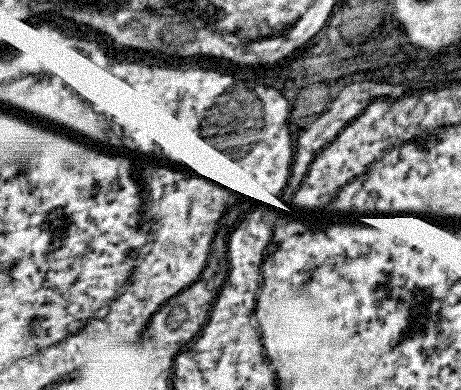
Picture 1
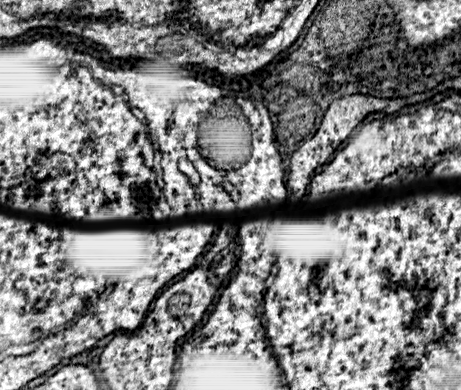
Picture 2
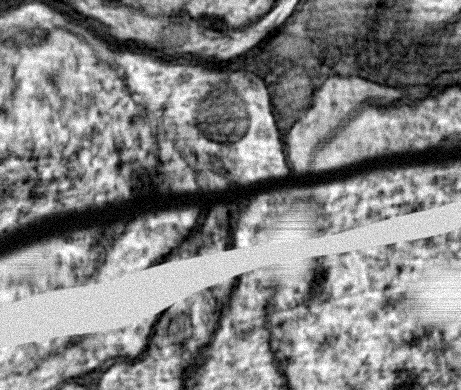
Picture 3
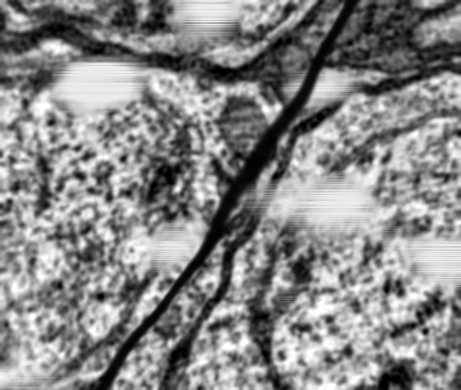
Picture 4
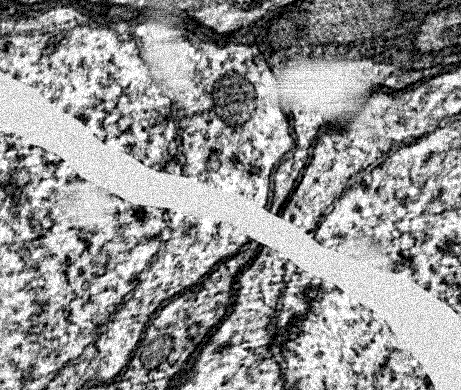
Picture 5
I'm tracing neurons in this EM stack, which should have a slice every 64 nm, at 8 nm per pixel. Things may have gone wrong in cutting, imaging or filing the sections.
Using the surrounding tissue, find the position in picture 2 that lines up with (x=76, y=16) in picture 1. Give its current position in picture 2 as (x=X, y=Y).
(x=72, y=31)

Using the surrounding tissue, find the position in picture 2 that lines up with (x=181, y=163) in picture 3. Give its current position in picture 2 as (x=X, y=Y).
(x=184, y=185)

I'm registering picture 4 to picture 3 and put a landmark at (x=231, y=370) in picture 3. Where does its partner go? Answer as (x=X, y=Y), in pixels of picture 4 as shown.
(x=214, y=350)

